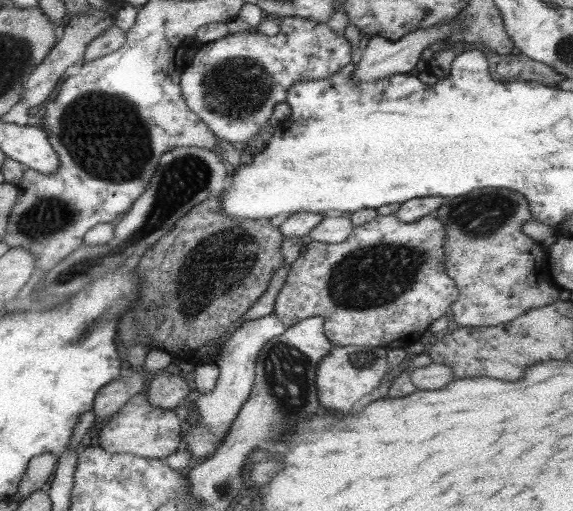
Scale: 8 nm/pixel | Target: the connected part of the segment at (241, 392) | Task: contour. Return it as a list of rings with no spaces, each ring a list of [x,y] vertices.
[[[270,313],[263,318],[244,321],[234,333],[226,338],[215,360],[219,370],[215,388],[210,392],[200,393],[194,399],[192,405],[198,412],[198,419],[194,420],[196,425],[188,427],[184,434],[185,449],[191,453],[195,464],[213,453],[216,444],[226,434],[228,426],[238,414],[239,408],[249,398],[255,375],[254,363],[256,363],[260,348],[268,339],[282,335],[286,330],[286,326],[282,325],[273,313]]]

